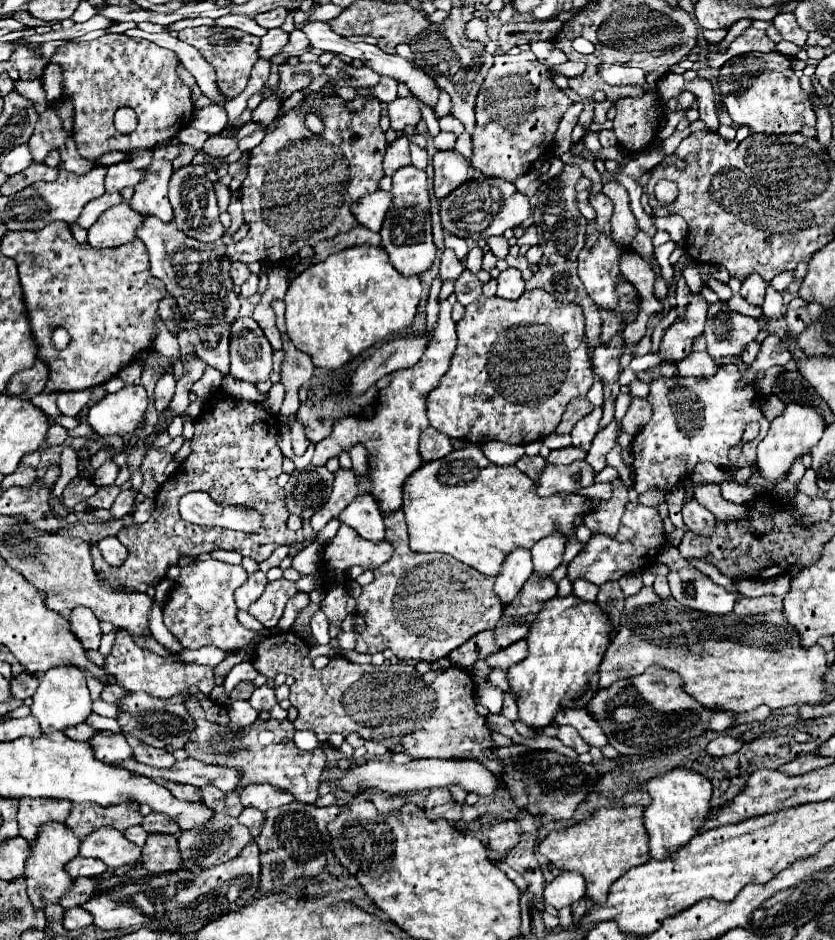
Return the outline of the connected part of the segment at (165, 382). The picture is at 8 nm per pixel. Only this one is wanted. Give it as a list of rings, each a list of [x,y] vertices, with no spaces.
[[[166,373],[158,379],[156,383],[156,391],[154,391],[154,407],[162,413],[168,409],[168,403],[174,397],[174,375]]]

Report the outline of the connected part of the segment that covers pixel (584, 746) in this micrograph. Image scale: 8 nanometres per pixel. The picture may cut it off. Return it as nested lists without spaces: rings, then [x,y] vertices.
[[[558,727],[558,735],[556,735],[564,745],[572,747],[576,753],[586,753],[590,749],[590,745],[580,737],[576,735],[576,729],[574,727]]]

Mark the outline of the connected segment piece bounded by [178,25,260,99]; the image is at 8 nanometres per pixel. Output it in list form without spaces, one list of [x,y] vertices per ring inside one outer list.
[[[194,27],[194,29],[182,29],[178,31],[178,39],[186,41],[188,45],[196,47],[204,59],[214,67],[216,77],[218,77],[218,87],[226,99],[232,99],[240,95],[248,83],[250,69],[258,61],[258,45],[260,39],[248,33],[242,33],[238,29],[228,29],[228,27]]]

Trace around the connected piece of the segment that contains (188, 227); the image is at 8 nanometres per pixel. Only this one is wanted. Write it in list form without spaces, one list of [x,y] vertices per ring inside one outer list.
[[[186,165],[178,173],[174,173],[170,181],[172,181],[170,183],[170,203],[172,203],[174,219],[176,219],[178,227],[188,237],[204,241],[204,243],[212,243],[212,241],[220,239],[226,229],[222,227],[222,223],[218,219],[220,211],[218,211],[216,193],[212,189],[212,181],[206,177],[204,165]]]

